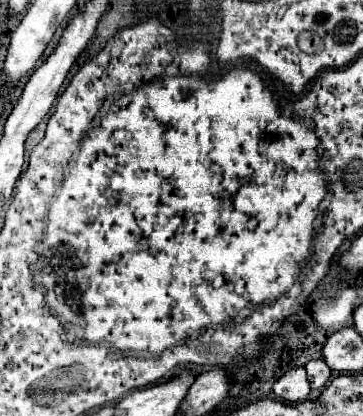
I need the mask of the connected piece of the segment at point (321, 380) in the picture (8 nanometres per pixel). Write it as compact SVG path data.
M315 359L315 361L309 361L305 365L305 371L307 371L307 377L311 381L311 389L321 389L329 383L331 379L331 369L327 367L327 363L323 359Z

